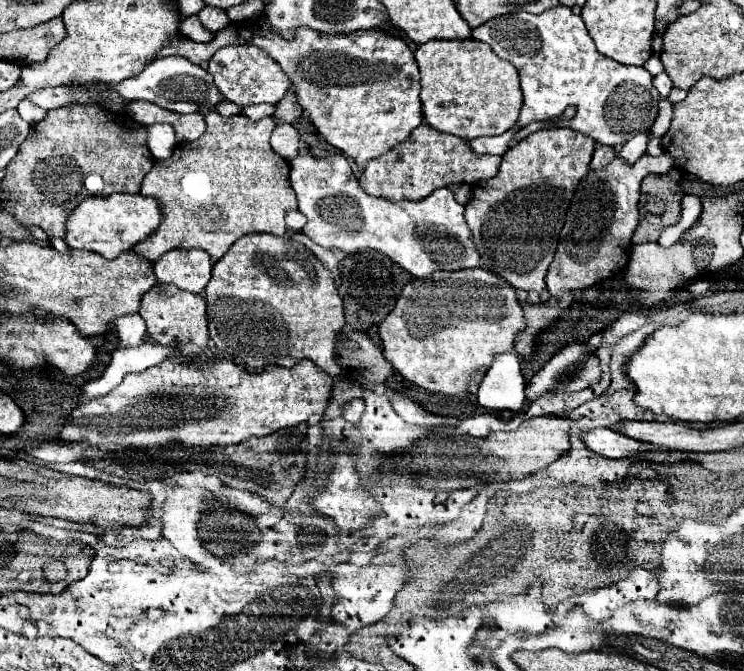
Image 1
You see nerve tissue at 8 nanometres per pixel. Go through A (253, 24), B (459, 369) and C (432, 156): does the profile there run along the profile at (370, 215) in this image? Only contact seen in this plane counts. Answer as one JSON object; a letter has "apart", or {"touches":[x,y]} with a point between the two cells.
{"A":{"touches":[341,153]},"B":{"touches":[436,270]},"C":{"touches":[397,200]}}

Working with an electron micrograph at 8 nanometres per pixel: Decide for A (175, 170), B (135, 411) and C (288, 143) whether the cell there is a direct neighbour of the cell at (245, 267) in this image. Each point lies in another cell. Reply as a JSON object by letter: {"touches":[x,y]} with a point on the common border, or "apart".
{"A":{"touches":[247,234]},"B":{"touches":[298,362]},"C":"apart"}

